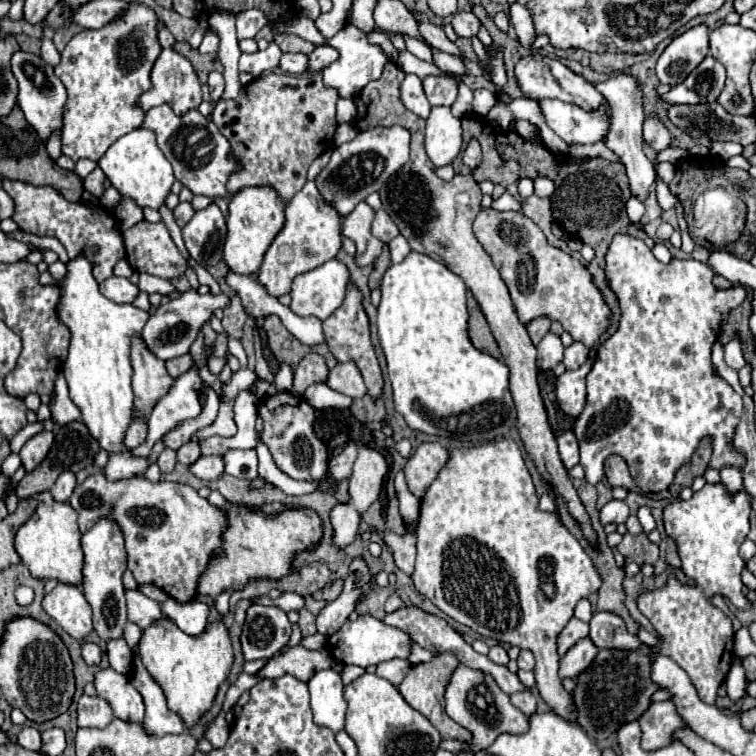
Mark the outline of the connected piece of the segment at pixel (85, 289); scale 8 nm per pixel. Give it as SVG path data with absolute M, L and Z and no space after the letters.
M80 255L78 259L68 263L68 275L58 283L62 289L62 299L58 305L58 317L64 325L68 325L72 333L70 341L70 353L62 367L62 373L66 377L70 399L82 413L82 423L90 429L90 435L100 443L100 449L108 451L108 463L104 467L108 481L120 481L130 477L140 477L146 473L146 469L158 461L158 453L162 449L174 449L178 451L184 443L190 441L190 437L208 425L214 423L218 415L218 395L208 385L204 387L208 395L208 403L204 405L202 413L190 421L184 421L180 427L174 427L168 431L162 439L158 439L152 447L152 453L148 457L136 457L132 451L124 445L126 429L132 423L134 413L134 393L132 393L132 365L130 365L130 339L134 333L142 331L146 325L146 317L150 317L148 311L142 311L134 305L116 305L114 301L106 299L96 279L92 277L92 263Z

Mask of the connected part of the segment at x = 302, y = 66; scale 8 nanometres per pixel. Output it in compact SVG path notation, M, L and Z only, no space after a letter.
M282 53L278 65L284 73L290 73L290 75L304 73L308 65L308 57L304 53Z

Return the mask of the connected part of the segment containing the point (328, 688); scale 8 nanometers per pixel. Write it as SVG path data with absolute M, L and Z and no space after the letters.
M332 669L318 671L308 681L308 689L310 689L310 699L312 699L314 723L328 727L334 733L342 731L344 715L348 707L344 701L342 677Z

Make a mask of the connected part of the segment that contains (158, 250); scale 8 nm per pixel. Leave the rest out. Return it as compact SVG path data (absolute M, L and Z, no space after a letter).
M140 221L122 235L126 243L126 259L134 271L162 279L174 279L186 271L186 259L180 255L162 221Z

